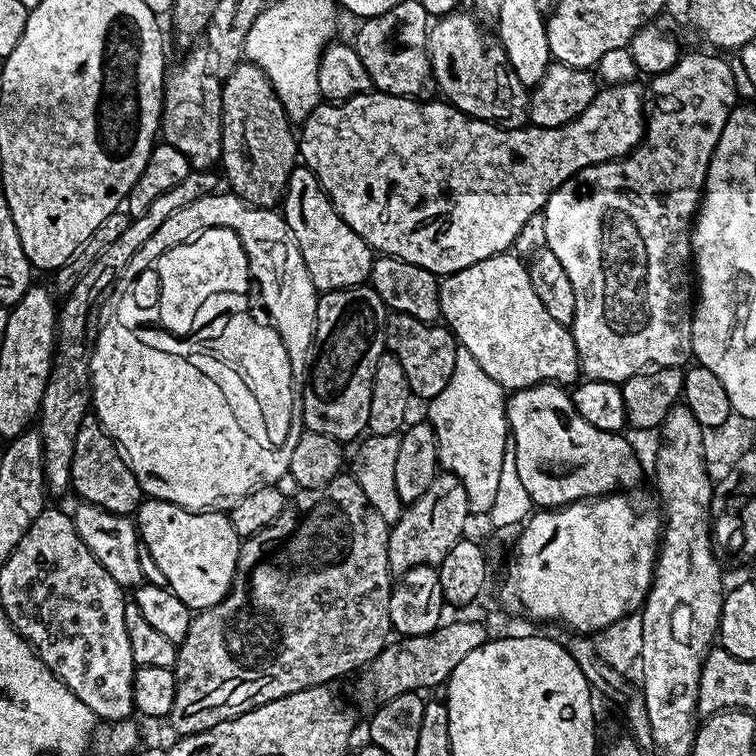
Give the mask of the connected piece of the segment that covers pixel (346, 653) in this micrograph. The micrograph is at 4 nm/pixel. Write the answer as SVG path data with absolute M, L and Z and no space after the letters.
M352 474L335 476L326 486L314 486L293 491L293 496L285 503L282 514L270 522L258 534L247 537L241 543L236 573L227 594L209 608L199 609L190 622L190 630L186 630L186 638L176 649L176 693L174 706L167 719L172 728L180 736L192 736L202 730L210 730L210 726L218 726L218 722L226 722L230 718L238 718L266 702L274 702L278 698L286 698L286 694L294 694L298 690L313 688L319 684L328 686L335 676L344 676L347 672L363 669L376 657L384 645L389 643L392 623L390 622L390 594L394 583L394 573L388 565L388 534L390 526L378 514L375 506L367 501L355 477Z

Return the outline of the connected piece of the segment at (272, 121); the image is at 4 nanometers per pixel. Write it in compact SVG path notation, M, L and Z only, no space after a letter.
M241 62L232 74L222 80L222 150L220 151L220 164L222 165L222 169L224 168L224 172L222 171L223 179L226 181L226 184L229 184L229 186L232 187L229 188L231 195L246 201L247 204L252 204L255 208L270 209L275 209L277 205L283 201L284 191L288 185L290 174L298 166L298 136L294 131L293 121L288 119L286 110L282 106L278 94L274 90L274 86L270 80L266 78L266 74L259 66L257 66L257 64Z

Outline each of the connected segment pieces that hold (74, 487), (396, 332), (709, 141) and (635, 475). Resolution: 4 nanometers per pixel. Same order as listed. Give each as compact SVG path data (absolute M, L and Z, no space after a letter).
M89 414L82 418L82 426L78 426L78 438L74 438L74 462L70 466L72 475L71 491L80 495L85 504L93 504L102 510L110 510L119 516L132 516L142 503L142 493L138 486L138 478L134 478L132 468L124 459L117 443L100 427L96 415Z
M392 312L384 321L384 347L402 362L406 382L410 382L410 390L417 401L430 401L446 390L446 382L450 382L450 374L454 374L458 341L443 323L427 324L410 318L410 314Z
M692 52L689 56L688 53L681 55L673 68L655 73L651 77L650 111L646 116L644 139L633 152L621 156L619 160L607 160L605 164L595 164L579 172L577 176L571 176L562 186L558 186L558 190L554 190L554 194L550 194L544 207L547 248L554 254L554 258L558 258L558 262L562 262L562 270L566 270L566 275L570 277L570 286L574 286L574 318L570 325L570 331L574 338L574 346L578 350L580 371L587 379L605 380L611 384L621 385L634 374L651 369L653 366L680 368L693 359L694 276L690 271L690 265L693 263L690 229L704 195L704 183L710 166L710 158L718 146L718 138L722 138L722 126L726 126L726 118L730 118L733 108L738 103L738 97L736 97L737 73L734 68L734 73L732 73L731 66L720 57L723 55L708 52Z
M535 384L529 388L513 391L507 397L508 431L510 443L514 446L518 458L518 475L526 485L526 494L530 494L533 505L544 510L562 508L573 504L575 500L586 500L606 496L617 490L632 490L640 480L640 460L627 440L627 435L619 432L598 430L590 426L574 406L567 387L558 384Z

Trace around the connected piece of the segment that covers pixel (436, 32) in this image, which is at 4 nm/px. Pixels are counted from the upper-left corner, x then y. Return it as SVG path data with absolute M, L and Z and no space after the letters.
M457 10L449 16L439 17L428 30L428 57L439 95L459 112L464 112L475 120L485 120L487 124L494 124L497 128L525 127L529 123L529 89L518 82L518 74L514 74L499 39L471 11L464 11Z

